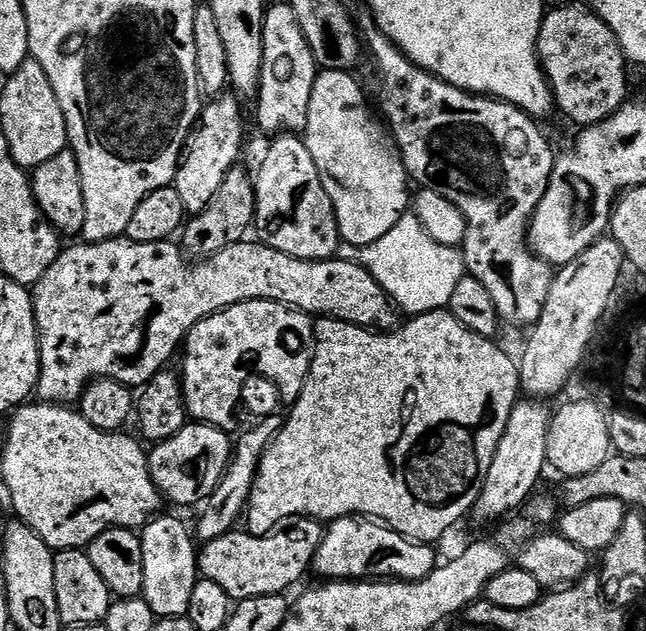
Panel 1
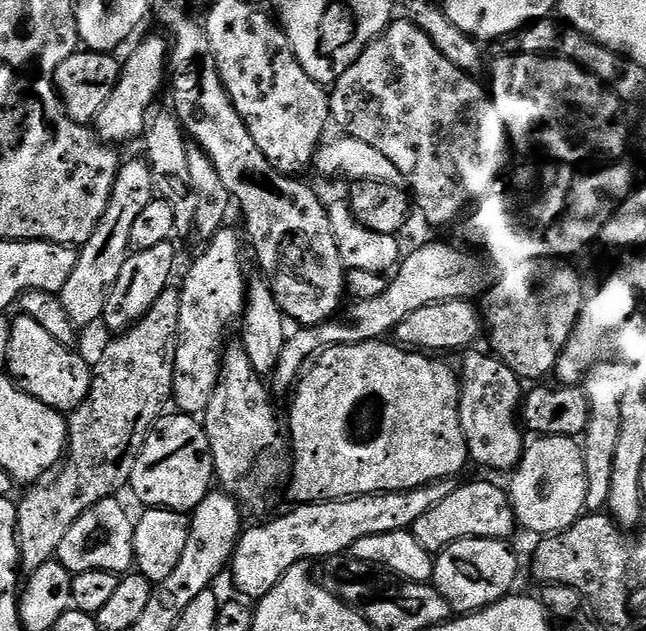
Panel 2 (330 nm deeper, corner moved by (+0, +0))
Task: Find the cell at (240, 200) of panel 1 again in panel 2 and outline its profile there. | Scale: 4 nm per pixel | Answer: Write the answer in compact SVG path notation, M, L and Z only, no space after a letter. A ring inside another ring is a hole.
M170 286L162 294L162 298L154 301L154 306L150 306L150 310L146 310L146 314L141 320L133 326L127 328L124 332L113 335L112 341L104 348L104 353L100 356L100 361L94 364L92 368L92 381L90 382L90 390L86 394L86 398L77 406L75 412L67 417L68 422L68 447L66 455L59 465L58 471L55 473L56 481L49 488L40 488L44 486L32 486L27 489L28 492L24 497L19 497L18 509L16 511L16 531L20 538L20 563L25 573L31 574L38 570L46 561L53 559L58 550L58 546L62 546L62 538L66 538L66 534L70 531L70 526L74 526L74 522L78 522L78 518L82 518L82 514L86 514L86 510L90 510L98 502L103 500L111 500L117 494L129 487L134 474L134 462L138 458L138 454L142 454L142 446L146 442L146 438L150 434L150 430L155 426L156 421L165 415L167 404L172 400L172 383L174 382L174 358L176 357L176 343L178 342L178 321L182 311L182 298L180 297L180 288Z

